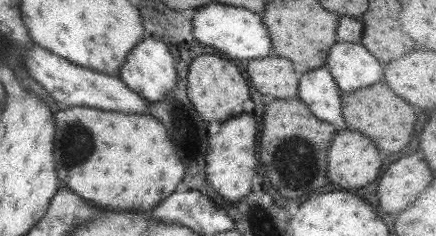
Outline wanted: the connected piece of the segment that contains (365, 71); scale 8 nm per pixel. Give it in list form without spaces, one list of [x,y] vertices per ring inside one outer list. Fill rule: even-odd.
[[[336,43],[328,50],[326,68],[338,84],[340,92],[354,92],[380,80],[382,66],[370,56],[362,44]]]

